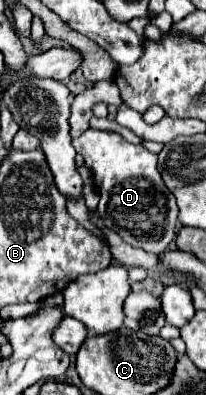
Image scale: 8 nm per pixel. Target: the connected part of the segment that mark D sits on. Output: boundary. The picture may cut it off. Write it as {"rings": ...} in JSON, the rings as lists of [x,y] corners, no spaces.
{"rings":[[[87,129],[81,137],[73,139],[73,147],[83,155],[85,165],[93,171],[93,179],[101,195],[97,211],[105,225],[133,247],[141,247],[157,255],[167,251],[169,243],[175,239],[177,205],[157,171],[157,155],[149,153],[143,145],[127,143],[113,131],[97,129]]]}

